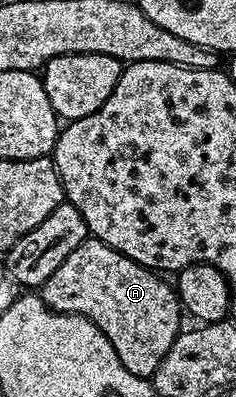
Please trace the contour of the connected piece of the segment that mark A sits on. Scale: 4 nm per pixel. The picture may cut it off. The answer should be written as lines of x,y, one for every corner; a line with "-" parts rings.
87,236
86,241
80,243
80,247
76,247
76,251
72,251
72,255
68,255
68,259
64,259
64,263
60,263
60,267
56,267
56,271
52,271
52,275
48,275
48,279
40,287
40,296
44,304
52,311
76,315
77,317
87,317
87,319
110,340
112,343
112,351
116,351
120,363
124,363
124,367
128,371
132,371
132,375
150,379
153,378
156,367
160,367
164,355
168,355
168,347
172,347
172,343
177,339
180,330
183,328
182,317
184,318
184,310
179,302
175,286
171,284
171,282
169,285
168,282
161,281
158,277
161,276
159,276
155,270
146,269
140,263
128,259
128,255
124,255
120,251
108,247
103,241
98,241
94,237

